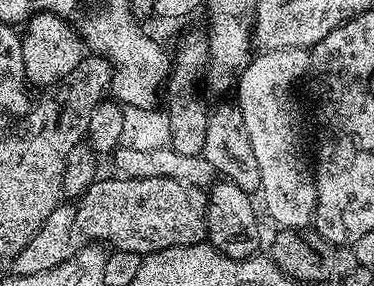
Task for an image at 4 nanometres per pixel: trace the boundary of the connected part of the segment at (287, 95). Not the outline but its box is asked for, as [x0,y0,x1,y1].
[243,48,317,230]

